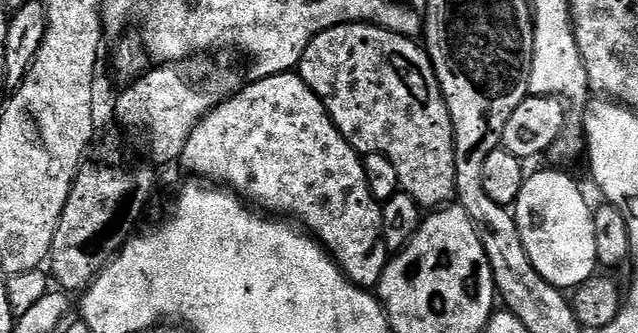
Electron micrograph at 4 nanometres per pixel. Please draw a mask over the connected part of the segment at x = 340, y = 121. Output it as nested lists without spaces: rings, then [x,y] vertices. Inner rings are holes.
[[[349,22],[346,26],[337,26],[316,35],[308,44],[302,62],[296,70],[302,75],[302,79],[310,85],[312,92],[316,92],[316,96],[324,104],[326,111],[330,113],[330,118],[336,124],[336,128],[342,133],[344,140],[348,140],[348,144],[353,150],[357,150],[363,156],[383,154],[388,156],[388,160],[392,160],[393,166],[396,167],[401,193],[412,196],[412,200],[416,200],[416,204],[423,208],[442,208],[455,201],[458,189],[456,188],[456,152],[454,151],[452,120],[446,107],[446,97],[442,95],[442,89],[438,86],[434,75],[434,66],[430,63],[425,49],[415,39],[393,34],[379,26],[368,26],[365,22]]]

